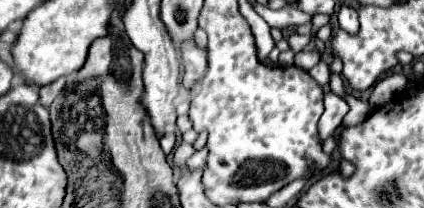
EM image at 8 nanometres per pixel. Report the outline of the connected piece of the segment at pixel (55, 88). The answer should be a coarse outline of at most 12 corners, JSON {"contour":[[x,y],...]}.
{"contour":[[65,77],[39,87],[39,103],[49,107],[65,87]]}

